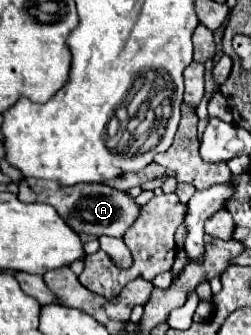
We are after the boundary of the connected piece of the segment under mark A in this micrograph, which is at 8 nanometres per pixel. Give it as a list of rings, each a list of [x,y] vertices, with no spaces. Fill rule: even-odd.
[[[22,179],[20,181],[20,193],[18,199],[24,203],[46,203],[52,205],[58,215],[76,231],[76,233],[88,233],[94,237],[110,235],[110,237],[122,237],[124,231],[136,221],[140,215],[140,207],[134,203],[132,197],[128,197],[124,191],[112,189],[102,183],[92,185],[72,185],[64,187],[58,181],[44,181],[44,179]]]

